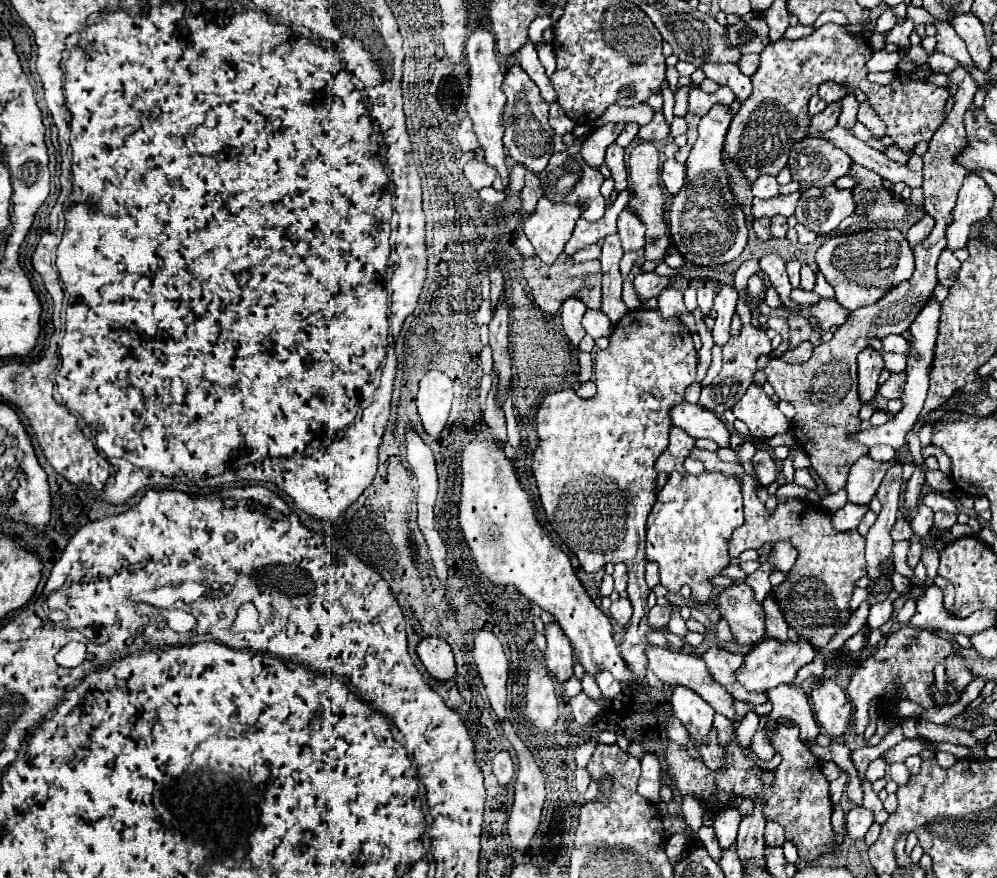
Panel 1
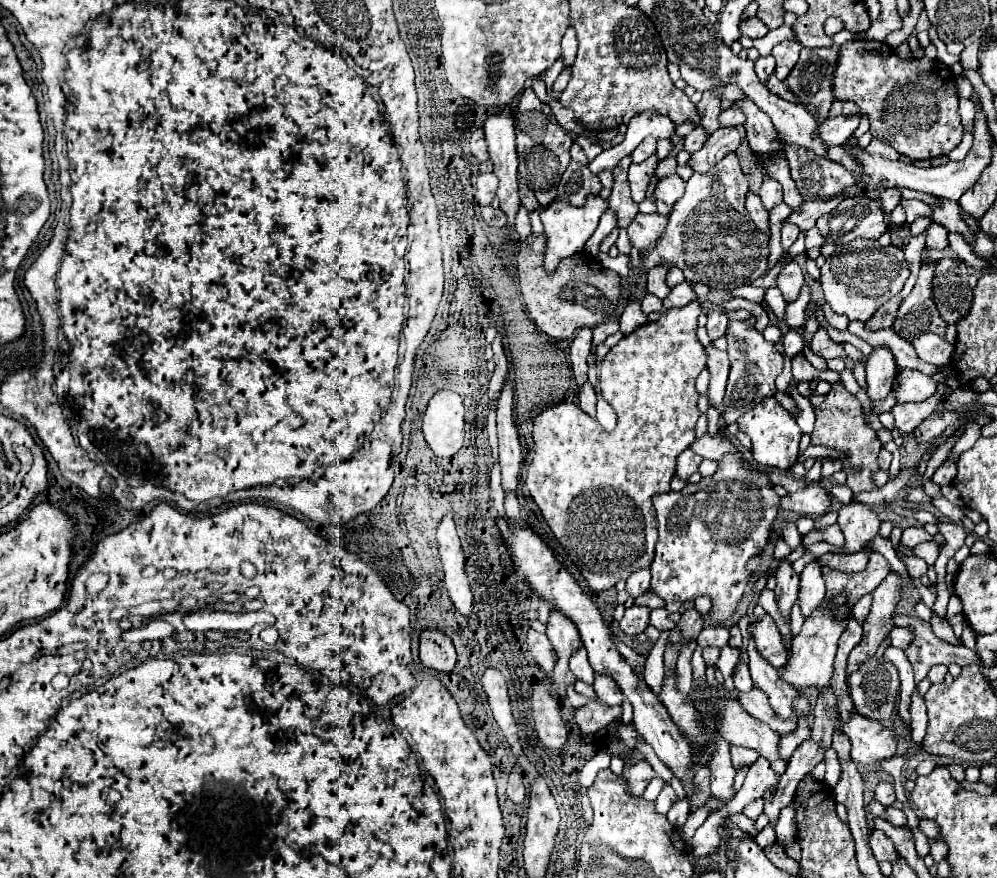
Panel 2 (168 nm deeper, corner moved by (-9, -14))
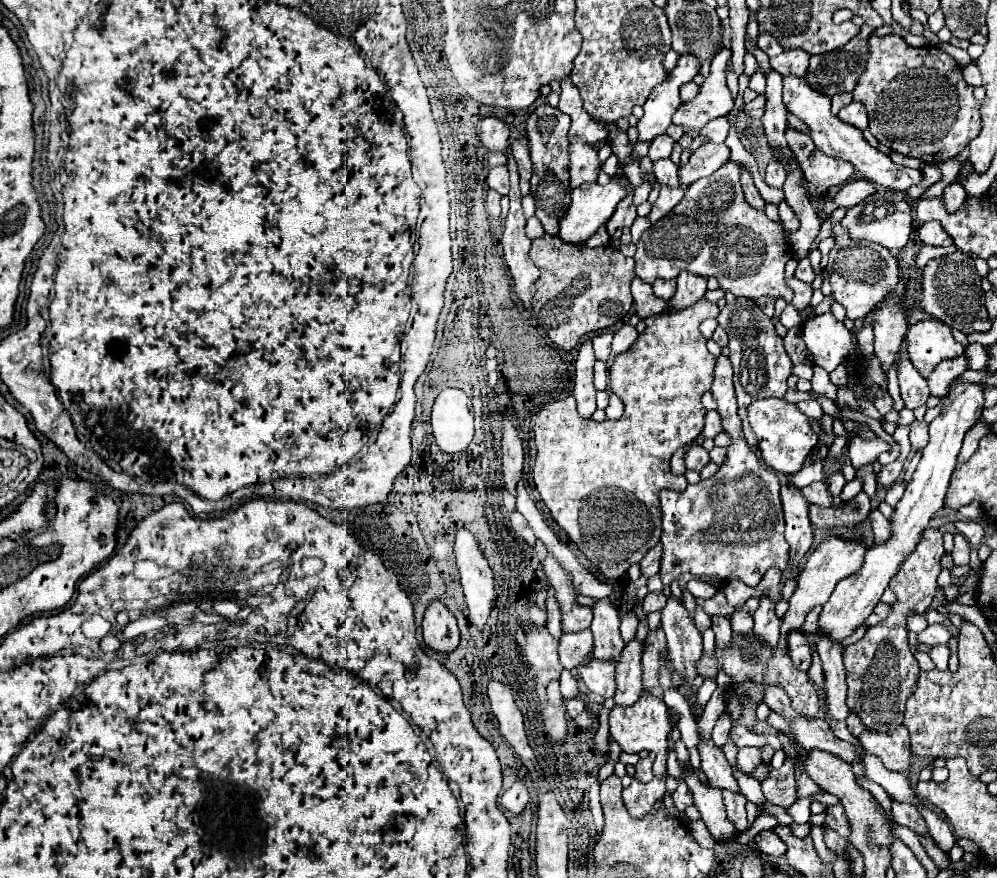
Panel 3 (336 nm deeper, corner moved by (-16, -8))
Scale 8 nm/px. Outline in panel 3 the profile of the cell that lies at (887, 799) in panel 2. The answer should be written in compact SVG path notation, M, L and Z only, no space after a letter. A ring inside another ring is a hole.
M892 802L892 814L896 814L896 822L900 826L910 828L916 836L928 836L928 828L924 818L920 816L920 812L908 804L900 804L900 802Z

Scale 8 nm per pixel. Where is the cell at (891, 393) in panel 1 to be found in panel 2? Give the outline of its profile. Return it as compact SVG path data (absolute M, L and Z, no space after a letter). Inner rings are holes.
M939 382L937 386L937 392L929 398L929 400L923 400L923 402L903 402L903 404L895 404L893 406L893 418L895 418L895 426L901 430L901 432L913 432L927 416L933 414L935 406L943 400L943 394L945 394L945 384Z

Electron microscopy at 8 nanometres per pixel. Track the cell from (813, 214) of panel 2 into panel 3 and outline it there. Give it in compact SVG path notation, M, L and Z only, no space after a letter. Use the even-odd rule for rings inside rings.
M852 180L848 184L842 186L842 190L836 194L834 202L840 208L852 208L856 204L860 204L864 198L868 198L870 194L874 194L874 184L868 180Z

